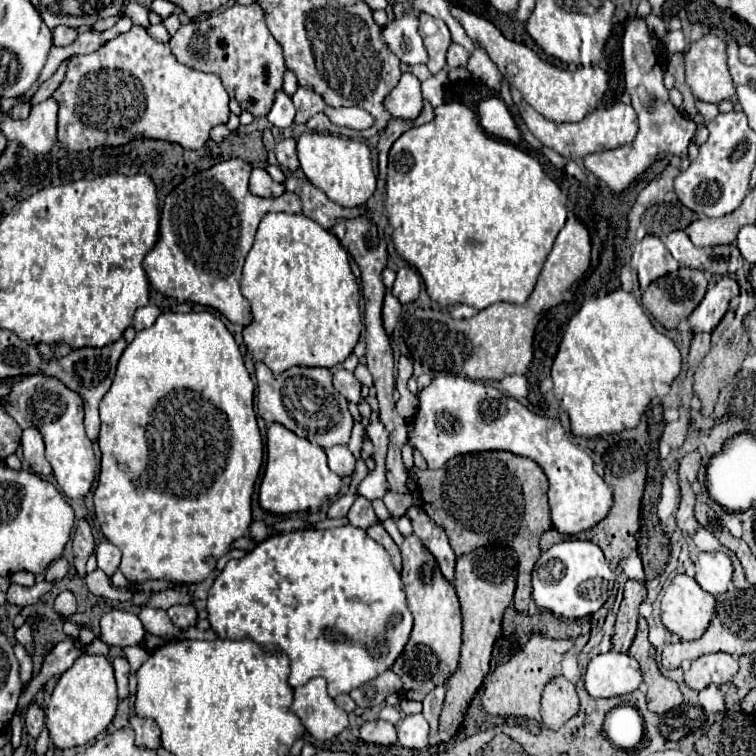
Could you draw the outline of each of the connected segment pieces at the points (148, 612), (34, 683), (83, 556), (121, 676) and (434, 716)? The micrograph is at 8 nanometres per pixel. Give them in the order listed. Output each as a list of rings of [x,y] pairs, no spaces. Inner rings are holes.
[[[142,606],[140,610],[140,620],[144,624],[144,628],[150,632],[150,634],[156,634],[156,636],[164,636],[164,638],[180,639],[180,640],[216,640],[218,636],[212,629],[203,632],[198,628],[188,628],[188,630],[178,630],[168,614],[164,610],[158,610],[158,608],[148,608],[148,606]]]
[[[68,638],[68,640],[64,640],[64,642],[58,642],[58,644],[50,650],[50,654],[46,656],[46,660],[44,660],[44,664],[42,664],[40,674],[38,674],[34,680],[30,680],[28,690],[22,692],[20,702],[18,702],[18,710],[24,712],[26,706],[34,700],[36,692],[42,688],[42,684],[46,684],[52,676],[66,672],[66,670],[74,664],[74,660],[82,654],[82,650],[74,648],[72,642],[74,642],[74,640]]]
[[[80,520],[76,524],[72,548],[74,548],[74,568],[76,568],[78,576],[84,576],[86,574],[86,560],[94,552],[94,536],[92,536],[90,524],[86,520]]]
[[[114,658],[112,666],[116,672],[116,682],[118,682],[118,698],[126,698],[128,696],[128,674],[130,674],[128,660],[126,658]]]
[[[446,684],[436,686],[436,688],[422,700],[422,704],[424,704],[422,714],[426,716],[426,720],[430,722],[430,728],[432,728],[430,734],[434,734],[436,728],[438,728],[438,716],[440,716],[442,704],[444,704],[444,692],[446,692]]]

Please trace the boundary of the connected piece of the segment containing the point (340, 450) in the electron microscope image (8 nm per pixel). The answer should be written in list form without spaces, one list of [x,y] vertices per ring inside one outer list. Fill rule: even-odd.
[[[334,446],[334,448],[326,450],[326,454],[328,454],[328,466],[330,466],[330,470],[336,472],[340,478],[354,474],[356,458],[352,456],[352,452],[346,446]]]

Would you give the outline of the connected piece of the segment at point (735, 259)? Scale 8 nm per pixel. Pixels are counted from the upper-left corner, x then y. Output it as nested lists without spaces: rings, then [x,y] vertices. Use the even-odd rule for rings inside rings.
[[[684,230],[670,232],[666,236],[664,244],[670,250],[670,254],[682,266],[688,266],[688,268],[708,270],[712,274],[724,276],[724,274],[734,274],[744,266],[744,258],[740,256],[740,250],[734,244],[698,248],[690,242],[690,238]]]

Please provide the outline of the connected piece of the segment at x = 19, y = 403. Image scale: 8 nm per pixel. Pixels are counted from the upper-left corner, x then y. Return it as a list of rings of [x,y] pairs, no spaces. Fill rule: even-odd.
[[[36,374],[12,386],[8,400],[4,400],[4,410],[18,422],[20,428],[40,430],[46,444],[46,458],[52,464],[60,490],[68,498],[84,498],[96,478],[96,458],[92,442],[84,432],[84,408],[80,394],[54,376]]]

